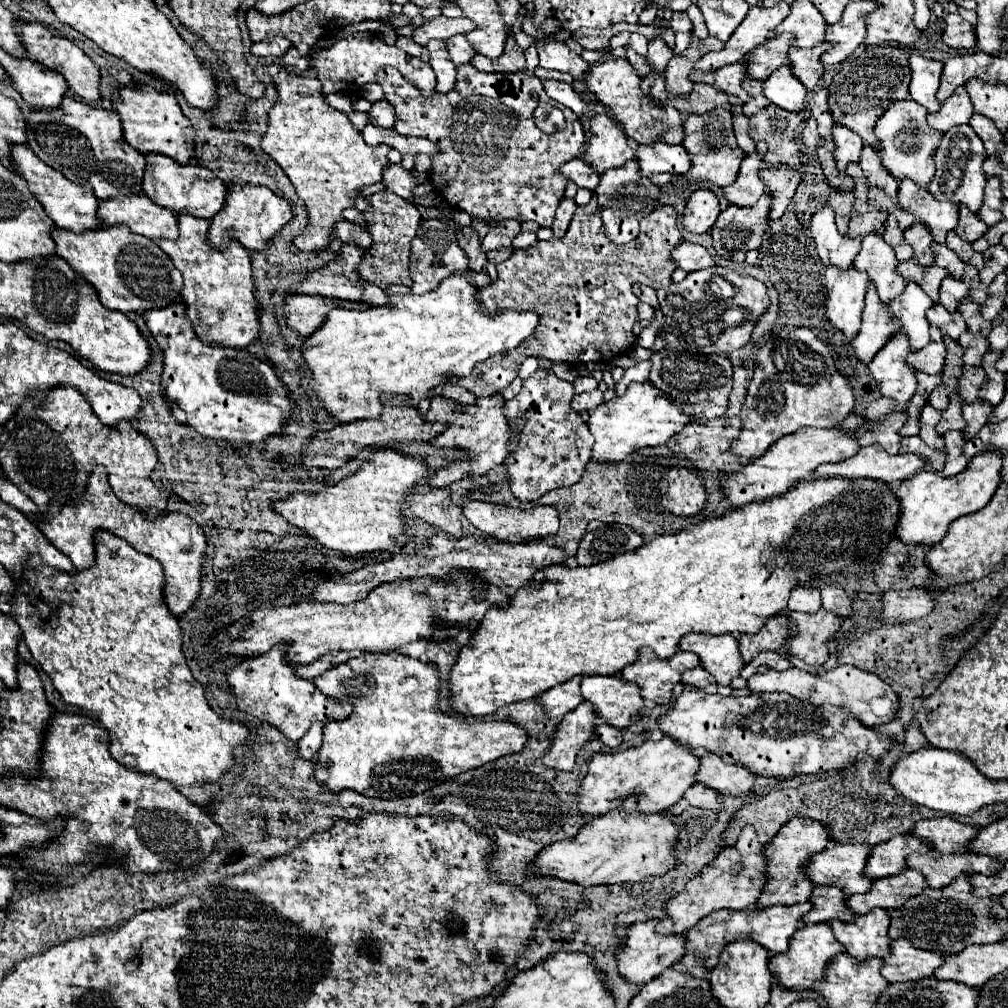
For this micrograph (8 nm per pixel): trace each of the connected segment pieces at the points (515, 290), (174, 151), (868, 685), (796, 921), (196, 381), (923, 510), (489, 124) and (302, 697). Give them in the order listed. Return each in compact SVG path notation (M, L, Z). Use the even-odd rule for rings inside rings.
M593 196L589 204L577 208L569 224L569 230L563 238L559 240L551 238L527 250L515 248L509 260L497 264L497 280L481 288L481 300L485 302L485 306L489 310L497 310L497 308L535 310L537 314L541 314L541 322L539 322L539 328L535 328L535 332L531 334L531 338L519 344L519 348L493 356L487 362L479 362L479 366L473 368L473 376L461 380L459 386L467 388L475 396L489 396L491 392L501 392L503 388L511 384L511 380L517 376L527 356L541 356L541 358L549 358L555 362L567 362L567 364L585 364L591 360L609 362L613 356L631 350L631 346L635 346L635 340L637 340L633 334L633 326L635 322L639 322L639 316L637 316L639 298L631 292L631 286L639 282L655 290L667 288L673 282L671 274L677 268L677 262L671 258L671 254L681 242L683 242L683 236L677 226L677 210L673 206L659 206L649 216L645 216L640 222L639 236L631 244L615 246L607 242L603 234L603 226L601 226L599 206ZM511 276L529 276L529 278L519 280L519 282L515 280L511 284Z
M151 86L119 88L119 102L115 110L123 122L123 136L129 146L141 154L163 154L179 164L195 162L193 154L193 126L183 116L175 94L157 92Z
M839 664L829 672L821 672L819 676L813 676L805 670L799 668L789 668L785 672L777 672L777 670L767 670L765 674L753 674L749 678L749 690L753 690L755 694L761 692L787 692L799 700L817 704L817 706L829 706L829 708L837 708L843 712L853 714L857 720L861 720L865 726L879 726L879 724L887 724L891 720L897 718L899 712L899 694L893 692L893 688L881 680L875 674L867 674L861 672L855 666L847 666L847 664Z
M795 904L795 906L767 906L767 908L747 908L747 910L717 910L703 918L699 924L695 924L687 932L687 946L685 956L673 966L679 972L687 972L697 978L705 978L705 970L713 970L723 946L729 942L735 942L739 938L749 938L753 942L759 942L769 952L779 954L787 952L789 940L793 934L803 926L803 916L809 912L809 904Z
M183 302L145 312L145 322L163 350L163 394L187 414L191 428L209 438L247 444L283 436L281 432L293 420L297 404L269 362L251 356L247 350L205 346L195 336Z
M981 452L979 456L973 456L969 466L957 476L945 478L939 472L921 470L907 478L897 490L897 498L903 508L897 526L897 536L903 542L915 544L937 544L939 540L943 540L943 536L947 534L947 526L953 520L981 510L993 498L997 486L1001 484L999 460L999 452Z
M471 64L457 68L457 84L447 94L435 94L431 98L405 96L403 92L417 92L399 70L385 66L377 72L377 82L383 86L385 100L395 108L397 122L395 130L403 136L421 136L439 146L445 158L431 158L433 162L433 184L439 196L443 196L451 206L465 210L471 216L487 220L489 224L513 218L517 222L533 220L543 228L551 228L555 220L555 210L565 194L567 178L559 176L559 168L573 158L579 158L585 148L585 132L569 108L563 108L567 126L557 134L545 134L533 124L533 110L539 104L551 104L547 92L543 92L543 82L529 70L515 74L485 74Z
M283 644L283 648L275 646L269 652L255 658L247 658L245 662L227 670L229 686L233 694L237 696L239 710L249 712L257 716L259 720L273 724L289 740L295 740L295 742L301 736L305 736L311 724L315 722L345 720L351 716L353 706L349 702L323 696L323 692L315 688L313 680L307 680L295 674L295 668L285 660L285 654L287 654L287 644Z

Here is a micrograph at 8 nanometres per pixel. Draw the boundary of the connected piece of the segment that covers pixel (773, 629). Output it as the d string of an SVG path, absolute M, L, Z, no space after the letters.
M781 612L779 616L773 616L771 620L767 620L767 624L761 628L759 634L739 636L743 660L749 662L761 650L773 650L773 652L781 650L785 646L787 636L789 636L789 620L787 620L787 614Z

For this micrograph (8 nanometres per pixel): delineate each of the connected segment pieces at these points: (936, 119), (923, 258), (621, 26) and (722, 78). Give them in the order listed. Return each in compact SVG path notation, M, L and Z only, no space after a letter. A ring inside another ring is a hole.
M965 86L955 88L955 92L941 104L941 110L935 114L927 116L927 122L931 128L939 130L939 132L947 132L949 128L957 126L957 124L965 124L969 122L969 118L973 116L973 104L971 98L967 96Z
M913 224L911 228L905 230L905 240L913 246L915 250L915 260L923 266L931 266L933 264L933 252L931 252L931 232L927 232L927 228L923 228L923 224Z
M620 22L605 28L605 30L589 30L589 34L575 34L573 40L577 44L581 44L585 50L611 50L609 48L609 38L615 36L617 32L630 31L631 33L641 32L645 38L653 38L655 30L652 25L630 24L627 22Z
M735 62L731 66L723 66L715 72L691 72L693 82L707 82L727 94L739 96L743 102L749 100L749 94L741 88L743 78L747 76L747 64L745 62Z

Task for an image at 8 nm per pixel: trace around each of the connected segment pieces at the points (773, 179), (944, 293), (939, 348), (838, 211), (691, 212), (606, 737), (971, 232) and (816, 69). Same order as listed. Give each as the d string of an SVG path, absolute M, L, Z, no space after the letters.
M777 164L777 168L763 168L761 178L765 180L767 192L773 196L771 218L783 216L797 186L801 184L801 176L803 176L801 170L785 168L785 164Z
M947 276L939 288L939 302L949 310L955 312L961 304L961 300L967 296L971 288L967 288L967 284L963 284L961 280L955 280L953 276Z
M933 326L931 328L931 342L921 348L919 352L911 352L909 354L909 364L915 370L923 370L923 372L931 372L937 374L943 370L943 360L945 360L945 344L943 344L943 332Z
M833 190L829 196L829 206L835 210L835 216L839 222L839 232L847 232L847 224L843 218L849 218L849 212L853 210L853 202L855 202L853 190Z
M699 188L687 200L685 214L683 214L683 226L695 234L709 232L719 216L719 212L721 212L721 208L719 208L717 196L711 190Z
M599 724L599 726L595 728L595 736L597 736L603 744L607 744L607 746L611 746L611 748L619 748L621 742L623 742L621 730L619 730L619 728L611 728L611 726L607 726L607 724Z
M965 204L959 206L959 226L955 232L959 232L961 238L975 242L977 238L981 238L987 232L987 224L983 224L983 220L977 218L977 212L969 212L969 208Z
M823 42L813 48L791 48L789 50L789 64L793 68L793 74L809 88L813 90L817 82L823 76L823 64L821 64L821 54L831 48L831 44Z

